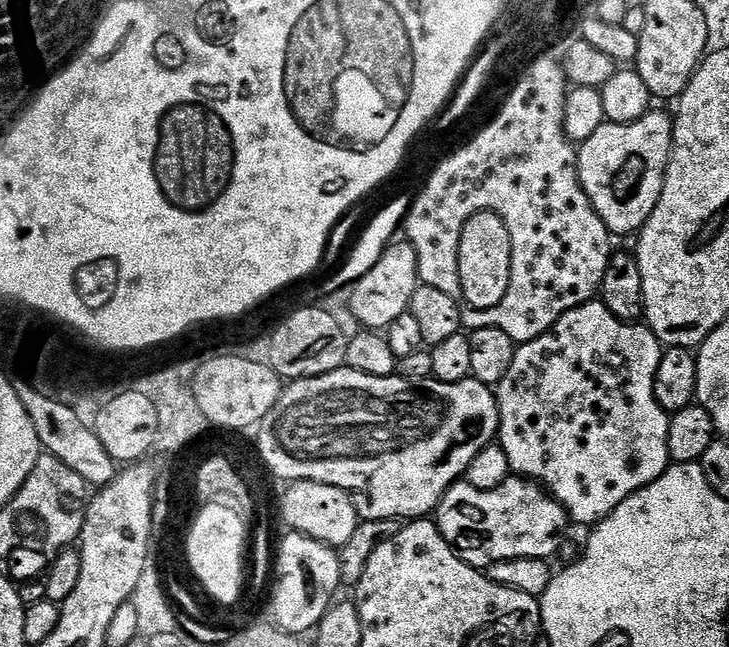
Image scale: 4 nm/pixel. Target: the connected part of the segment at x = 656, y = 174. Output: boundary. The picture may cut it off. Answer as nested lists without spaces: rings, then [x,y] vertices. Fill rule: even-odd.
[[[657,110],[648,111],[645,116],[629,124],[604,123],[590,134],[578,148],[576,169],[580,175],[582,190],[590,198],[598,218],[608,228],[609,233],[617,237],[627,232],[639,233],[644,223],[650,218],[654,206],[658,206],[658,198],[662,194],[664,175],[668,169],[668,159],[672,153],[672,121],[673,117]]]

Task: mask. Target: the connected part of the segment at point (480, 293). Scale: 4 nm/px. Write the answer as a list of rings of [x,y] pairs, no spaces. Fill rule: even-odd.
[[[479,211],[467,220],[459,242],[459,282],[463,303],[473,311],[493,309],[505,298],[510,286],[513,262],[513,242],[505,222],[493,211]]]

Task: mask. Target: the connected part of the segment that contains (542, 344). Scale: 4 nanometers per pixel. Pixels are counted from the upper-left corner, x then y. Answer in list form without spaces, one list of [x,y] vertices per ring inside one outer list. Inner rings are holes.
[[[593,298],[588,303],[562,314],[558,322],[548,332],[538,338],[519,345],[514,354],[514,362],[510,362],[510,370],[500,379],[495,389],[496,401],[500,407],[500,430],[498,443],[506,450],[506,458],[510,462],[512,472],[521,478],[539,482],[556,501],[567,510],[569,517],[580,524],[595,526],[607,518],[614,509],[639,488],[654,482],[670,467],[668,455],[668,421],[669,413],[658,402],[654,394],[654,378],[658,374],[662,345],[660,339],[652,333],[651,328],[640,322],[620,320],[607,309],[600,298]]]

